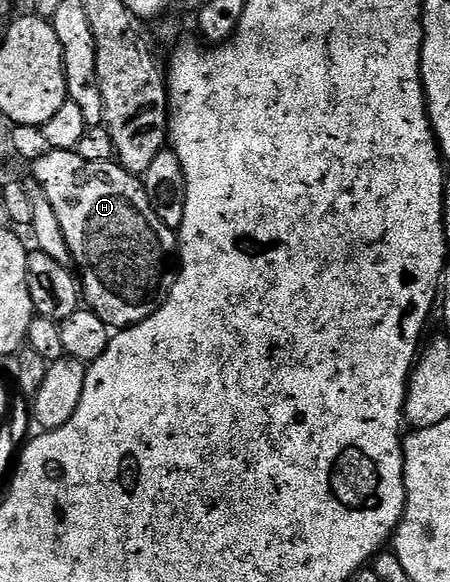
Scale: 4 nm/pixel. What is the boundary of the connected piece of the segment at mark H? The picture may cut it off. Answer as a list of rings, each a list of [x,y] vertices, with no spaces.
[[[49,150],[47,156],[31,163],[30,170],[32,170],[31,177],[40,185],[42,192],[46,192],[46,200],[50,200],[50,208],[54,208],[54,216],[58,218],[58,224],[62,226],[62,236],[66,238],[66,244],[72,257],[72,266],[78,275],[82,298],[87,309],[94,311],[110,328],[133,326],[149,318],[160,307],[161,302],[167,299],[168,291],[172,289],[174,263],[178,258],[178,242],[173,231],[168,230],[166,224],[162,224],[162,220],[158,220],[158,216],[154,216],[154,208],[150,208],[150,200],[144,191],[143,181],[137,175],[124,169],[115,160],[111,162],[91,162],[90,160],[82,160],[82,156],[78,156],[70,150]]]

